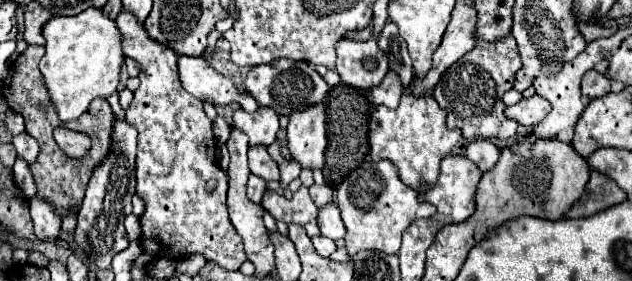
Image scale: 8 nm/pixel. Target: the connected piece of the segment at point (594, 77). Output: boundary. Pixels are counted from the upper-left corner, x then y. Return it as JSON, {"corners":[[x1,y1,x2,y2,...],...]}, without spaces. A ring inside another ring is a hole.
{"corners":[[595,69,587,71,583,75,583,83,581,83,581,91,587,99,597,99,603,97,611,91,611,79,605,73,599,73]]}

